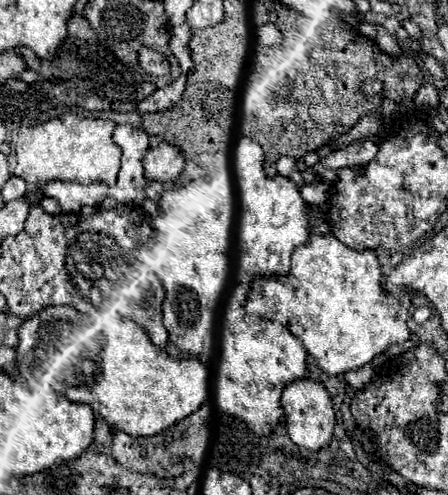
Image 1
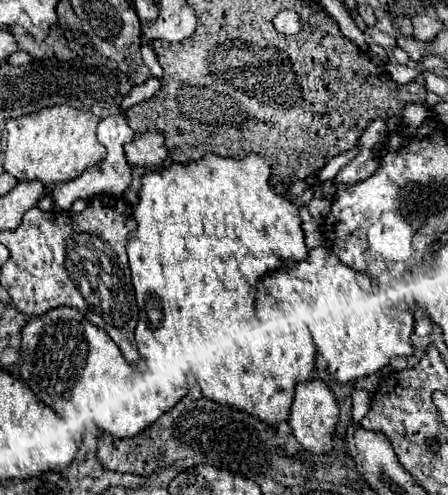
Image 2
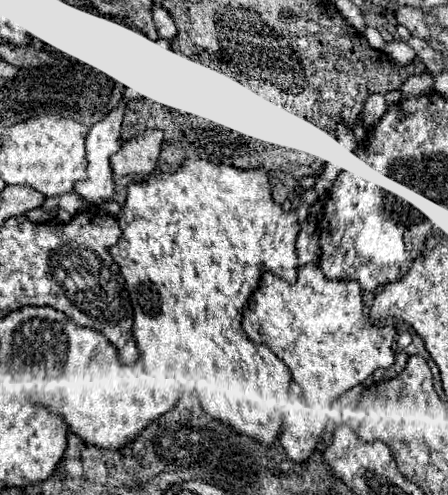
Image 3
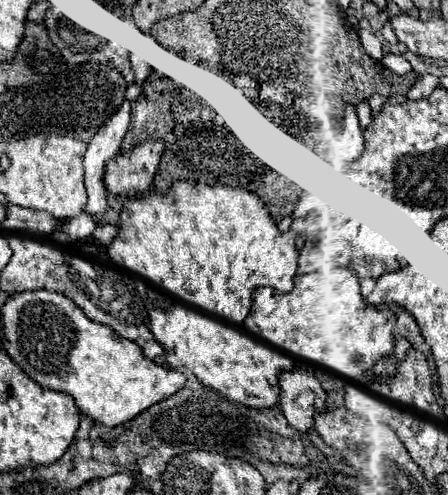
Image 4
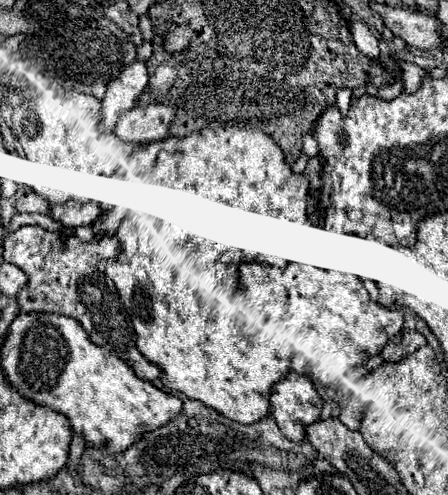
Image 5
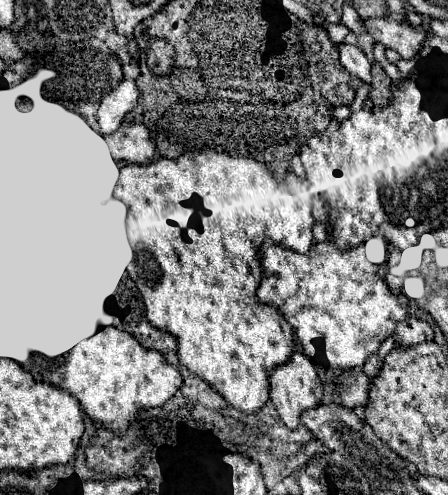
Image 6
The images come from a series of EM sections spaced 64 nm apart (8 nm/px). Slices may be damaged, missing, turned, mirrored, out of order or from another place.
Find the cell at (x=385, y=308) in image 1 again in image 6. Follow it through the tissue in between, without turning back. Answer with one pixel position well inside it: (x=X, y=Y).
(x=341, y=309)

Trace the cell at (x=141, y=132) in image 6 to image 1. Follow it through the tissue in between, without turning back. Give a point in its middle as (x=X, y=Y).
(x=164, y=163)

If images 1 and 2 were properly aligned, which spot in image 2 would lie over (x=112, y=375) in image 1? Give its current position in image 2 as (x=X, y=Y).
(x=94, y=389)

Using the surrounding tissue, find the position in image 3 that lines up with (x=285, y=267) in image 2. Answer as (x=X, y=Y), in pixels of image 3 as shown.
(x=276, y=290)

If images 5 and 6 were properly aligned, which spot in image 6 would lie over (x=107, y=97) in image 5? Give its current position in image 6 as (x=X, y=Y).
(x=99, y=118)

